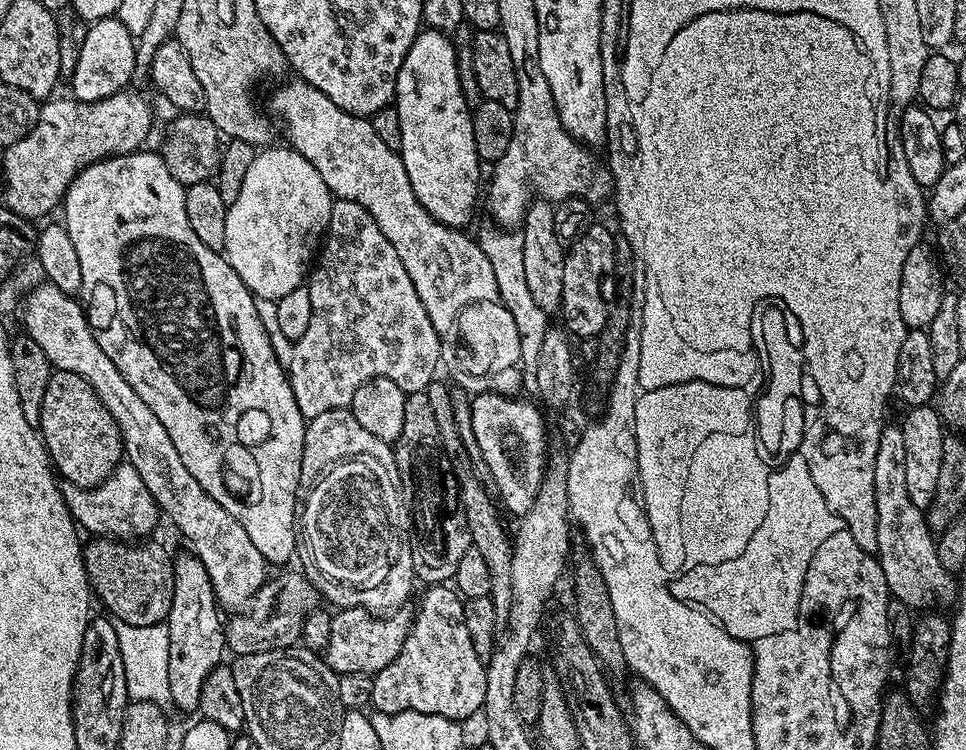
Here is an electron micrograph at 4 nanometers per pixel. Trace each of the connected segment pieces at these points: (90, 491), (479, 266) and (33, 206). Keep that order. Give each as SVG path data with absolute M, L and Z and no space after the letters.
M122 462L98 487L80 487L65 481L61 485L63 500L71 512L72 519L92 536L119 540L142 540L153 532L160 519L159 505L146 489L146 484L138 475L138 470L127 462Z
M292 78L289 84L282 85L273 94L272 112L271 115L277 121L280 119L284 123L284 132L288 135L287 143L298 154L302 154L302 158L306 158L306 162L310 162L318 170L318 174L322 174L322 182L326 182L326 186L332 191L333 197L336 200L358 202L358 206L362 206L362 210L366 210L366 214L370 214L370 218L374 218L374 222L378 222L382 234L386 234L386 242L390 242L390 246L394 246L394 250L398 253L398 258L402 258L402 266L406 266L406 274L410 274L410 282L414 282L414 290L418 290L418 298L422 298L422 306L426 306L426 314L430 314L430 322L434 322L434 330L438 334L438 342L440 343L440 362L443 371L446 370L452 375L453 381L451 380L451 383L469 394L496 392L500 396L515 397L519 393L516 391L520 388L520 376L522 377L518 326L514 326L514 314L510 314L510 310L506 310L506 306L502 302L498 290L498 278L494 278L494 266L490 266L490 258L486 258L486 254L480 249L479 243L473 237L471 240L467 236L469 234L467 231L439 224L422 206L422 202L418 202L418 198L414 194L414 186L410 186L410 178L406 174L406 166L402 162L399 151L386 146L386 142L382 142L382 138L378 138L371 119L355 116L338 106L334 106L334 102L330 102L330 98L326 98L326 94L322 94L322 90L310 86L305 80L299 78Z
M121 90L107 96L104 100L78 100L75 98L67 98L68 100L56 100L57 98L49 98L40 105L40 117L34 126L34 130L30 130L30 134L26 134L26 138L22 138L18 142L7 145L3 149L4 152L4 180L8 185L4 188L3 203L7 204L12 212L17 212L20 216L36 222L39 216L44 216L47 212L52 212L61 207L64 195L68 192L68 187L74 182L74 178L83 168L90 166L94 162L103 160L106 156L123 156L125 152L134 152L144 148L144 139L150 134L152 128L152 105L149 97L144 97L140 92L132 92L133 90Z

